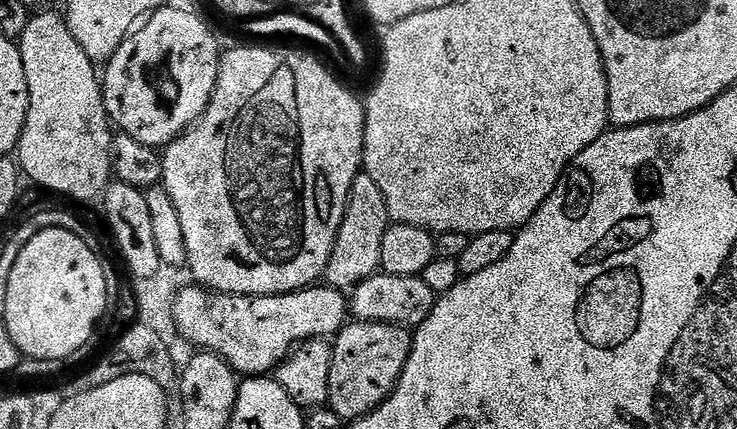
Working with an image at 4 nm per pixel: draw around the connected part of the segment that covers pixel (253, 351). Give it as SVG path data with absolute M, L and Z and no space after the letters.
M309 286L281 296L241 296L205 287L184 288L175 296L173 318L177 330L205 353L220 356L237 374L263 376L283 364L289 352L303 340L335 337L350 316L350 300L341 289Z

